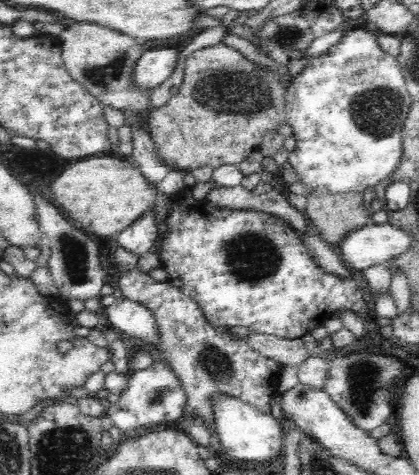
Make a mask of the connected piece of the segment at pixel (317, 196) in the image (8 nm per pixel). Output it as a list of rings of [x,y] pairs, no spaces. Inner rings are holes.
[[[312,192],[308,196],[304,214],[308,216],[316,234],[326,244],[340,250],[346,242],[346,236],[372,224],[362,200],[364,196],[324,196],[320,192]]]

